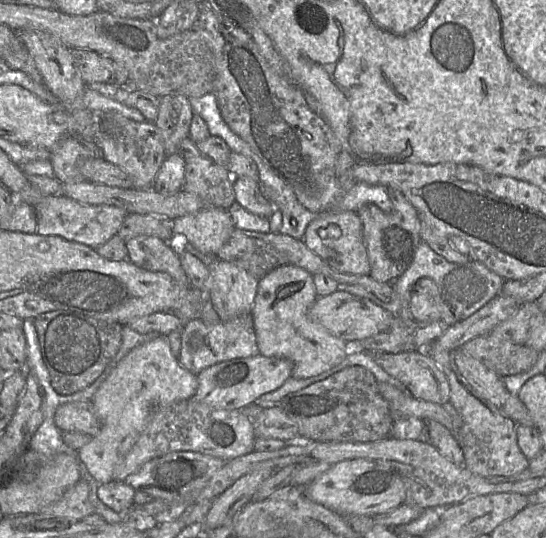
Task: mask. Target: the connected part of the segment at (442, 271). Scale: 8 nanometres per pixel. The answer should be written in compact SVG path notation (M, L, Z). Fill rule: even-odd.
M421 241L410 266L391 283L393 285L392 299L389 303L384 303L384 309L390 311L395 317L399 317L401 309L405 308L410 302L414 284L423 277L431 278L436 283L442 302L449 305L449 311L454 315L455 322L466 319L481 309L499 294L504 283L503 278L481 262L472 258L465 264L448 262L432 250L425 241Z

